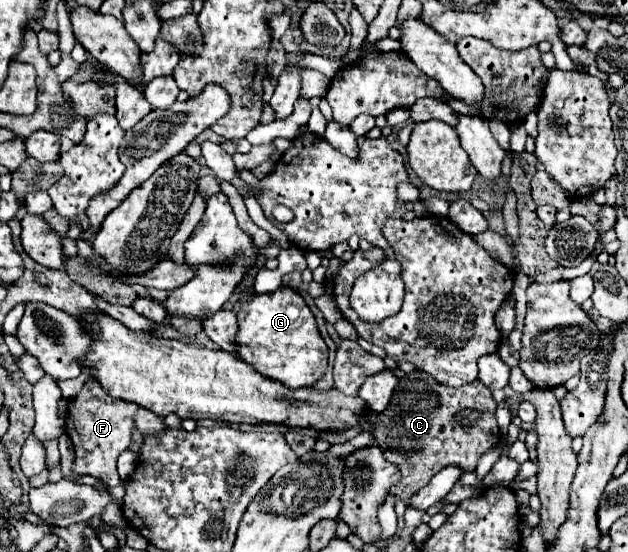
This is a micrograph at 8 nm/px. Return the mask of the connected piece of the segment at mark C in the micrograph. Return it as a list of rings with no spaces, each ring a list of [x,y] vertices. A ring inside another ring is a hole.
[[[415,371],[403,377],[389,407],[379,415],[379,423],[375,425],[375,445],[383,447],[387,461],[395,463],[403,473],[393,495],[405,503],[409,503],[409,499],[447,465],[457,465],[463,471],[475,471],[483,453],[499,445],[501,439],[501,431],[495,421],[497,401],[487,385],[477,379],[459,389],[445,385],[435,385],[431,389],[431,381],[435,379],[425,371]]]

